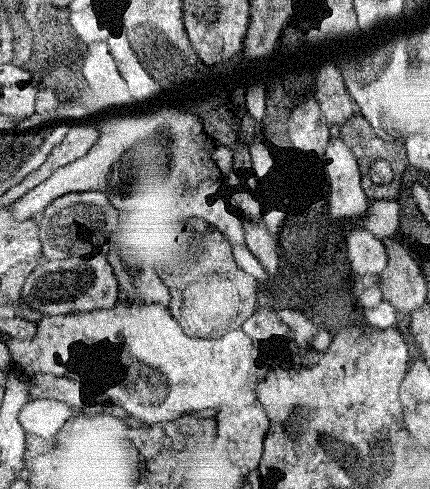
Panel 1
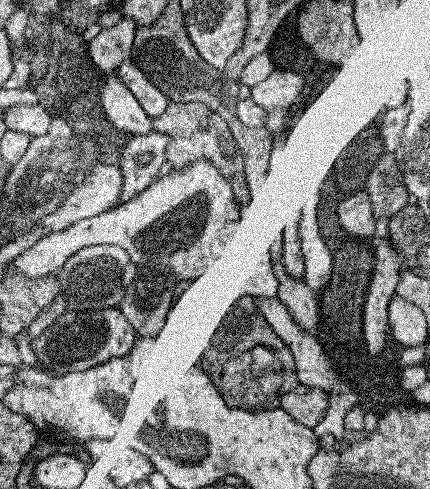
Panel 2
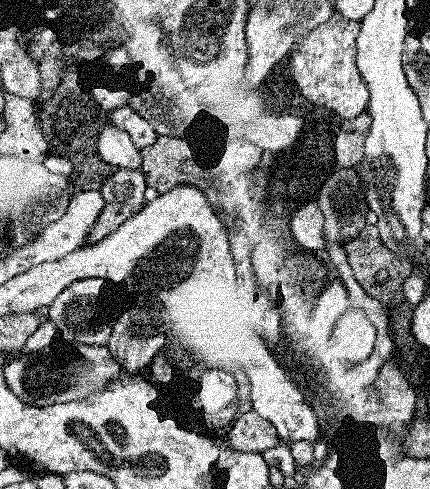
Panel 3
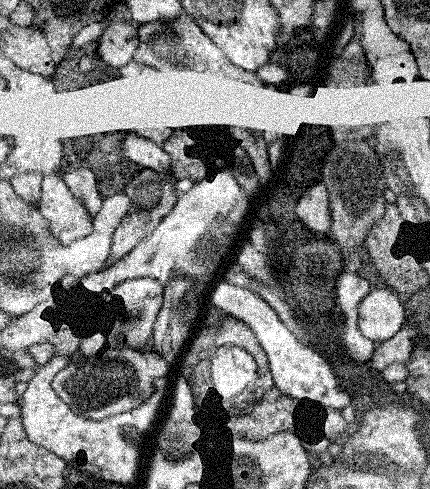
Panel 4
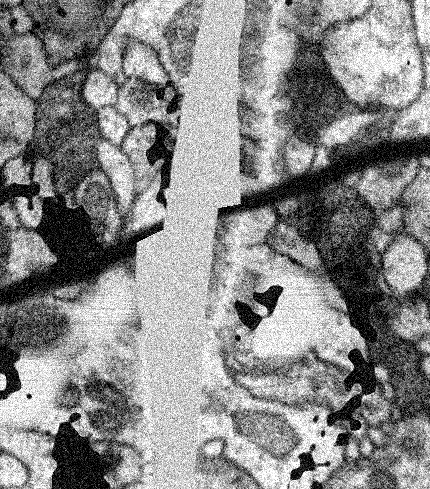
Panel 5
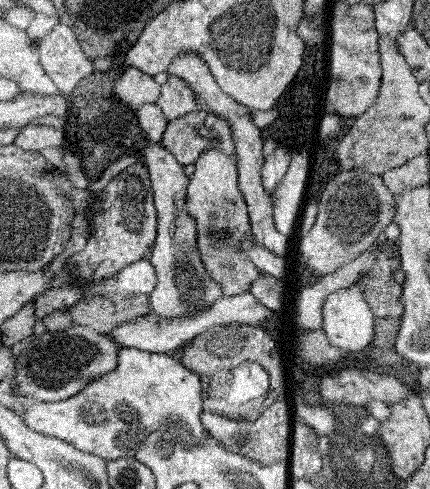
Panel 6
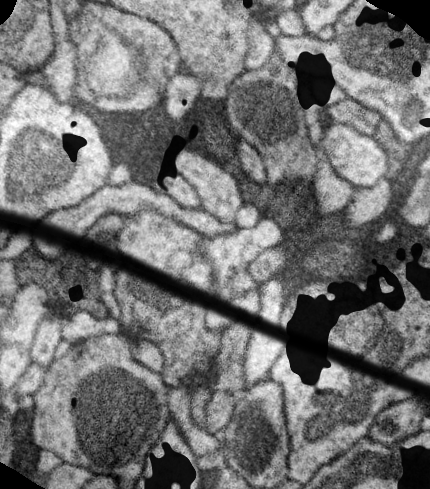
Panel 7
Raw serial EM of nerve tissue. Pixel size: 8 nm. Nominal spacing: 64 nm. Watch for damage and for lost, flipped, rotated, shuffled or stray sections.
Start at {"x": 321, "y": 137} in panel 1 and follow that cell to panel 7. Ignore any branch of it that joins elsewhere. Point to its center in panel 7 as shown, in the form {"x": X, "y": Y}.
{"x": 252, "y": 162}

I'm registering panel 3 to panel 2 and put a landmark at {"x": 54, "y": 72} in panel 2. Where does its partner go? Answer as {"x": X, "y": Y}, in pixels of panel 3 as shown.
{"x": 53, "y": 104}

